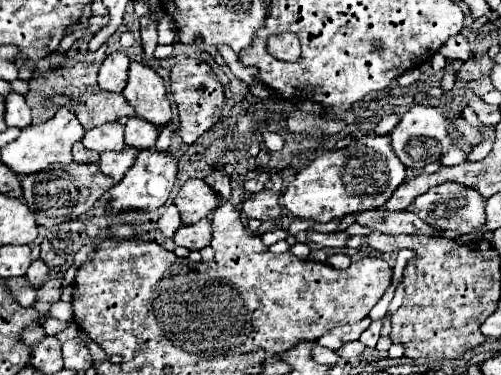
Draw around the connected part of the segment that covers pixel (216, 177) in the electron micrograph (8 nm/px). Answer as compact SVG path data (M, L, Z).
M214 170L208 178L206 178L206 184L212 186L220 196L222 196L222 202L230 198L230 178L222 174L222 170Z

